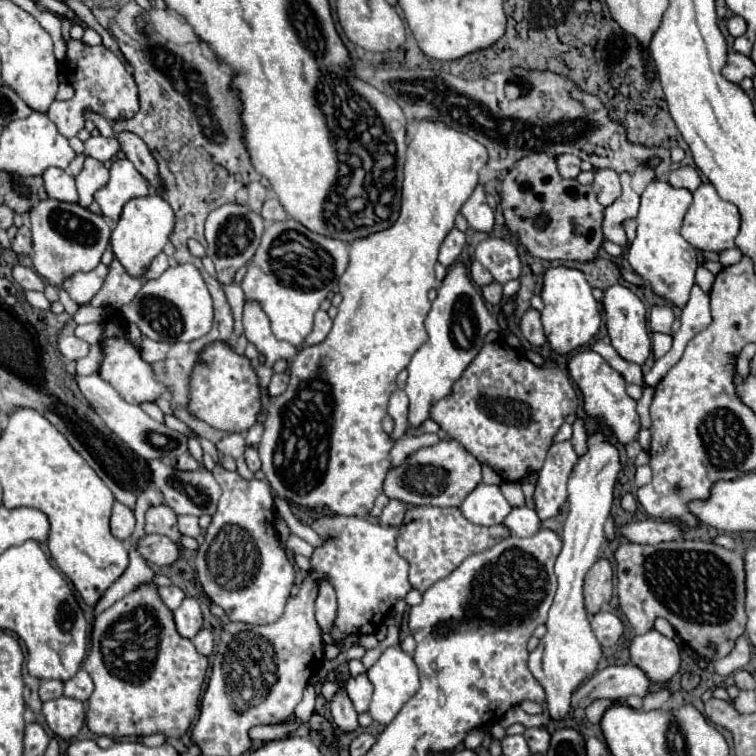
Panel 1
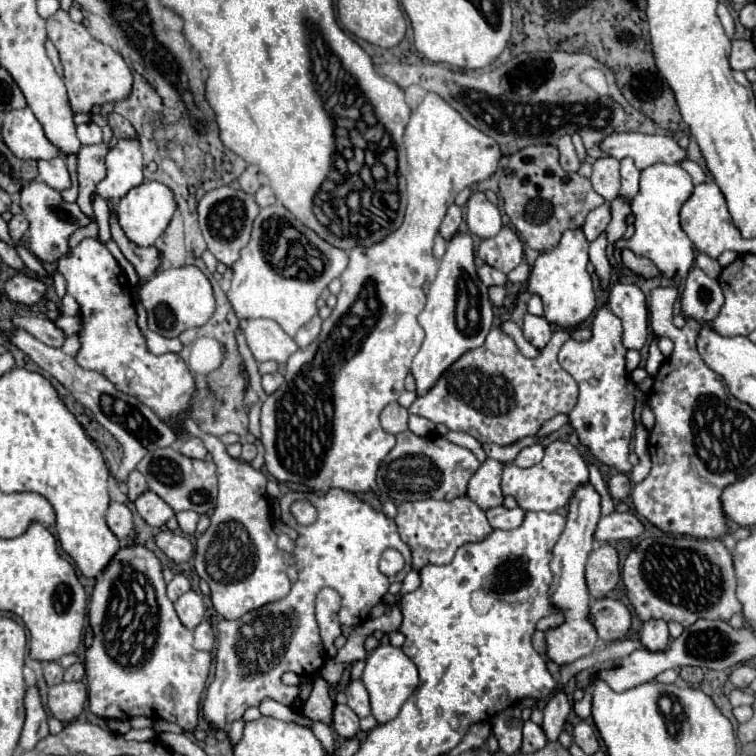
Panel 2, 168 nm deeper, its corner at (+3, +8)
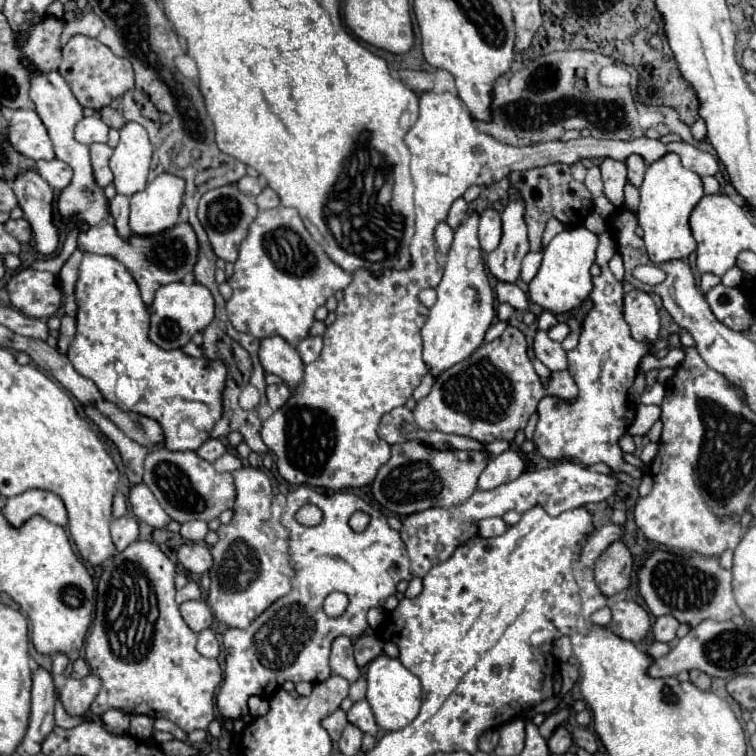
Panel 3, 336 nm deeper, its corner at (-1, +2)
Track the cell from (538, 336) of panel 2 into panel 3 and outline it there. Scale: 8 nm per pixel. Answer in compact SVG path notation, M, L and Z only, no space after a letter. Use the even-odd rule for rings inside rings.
M538 331L534 337L534 355L552 371L564 371L568 361L566 361L566 351L562 349L560 343L552 341L546 331Z

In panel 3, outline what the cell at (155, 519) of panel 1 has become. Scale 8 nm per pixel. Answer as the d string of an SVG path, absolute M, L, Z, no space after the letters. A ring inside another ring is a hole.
M144 483L130 487L128 501L132 503L134 515L140 521L148 523L150 527L166 527L170 523L170 517L166 515L166 511L160 507L156 497L152 495L152 491Z

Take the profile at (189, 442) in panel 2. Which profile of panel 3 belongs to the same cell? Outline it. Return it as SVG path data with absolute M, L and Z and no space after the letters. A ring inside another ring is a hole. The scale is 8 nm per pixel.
M208 439L196 453L198 453L202 459L214 463L214 461L216 461L218 457L222 457L226 451L228 451L228 447L224 445L224 441L220 441L220 439Z

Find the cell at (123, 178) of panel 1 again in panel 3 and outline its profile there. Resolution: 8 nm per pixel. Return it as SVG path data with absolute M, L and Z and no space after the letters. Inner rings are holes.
M128 121L120 129L120 141L110 159L116 191L122 195L134 195L146 187L148 169L152 159L152 143L148 131L134 121Z

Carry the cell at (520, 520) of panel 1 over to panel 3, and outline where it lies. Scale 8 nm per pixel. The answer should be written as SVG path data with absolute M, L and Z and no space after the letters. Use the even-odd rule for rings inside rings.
M490 517L490 519L482 519L480 523L476 523L476 527L478 527L478 535L480 537L496 537L496 535L502 535L506 529L508 529L508 525L500 519L500 517Z

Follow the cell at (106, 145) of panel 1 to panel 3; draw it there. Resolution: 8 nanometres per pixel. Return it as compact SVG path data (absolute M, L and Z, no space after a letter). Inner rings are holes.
M96 115L84 117L74 129L74 137L84 145L106 143L108 141L108 125Z

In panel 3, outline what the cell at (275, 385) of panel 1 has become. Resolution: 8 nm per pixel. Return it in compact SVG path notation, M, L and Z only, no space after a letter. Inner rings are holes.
M282 383L282 385L270 385L268 389L266 389L266 397L268 397L268 405L276 411L276 409L280 409L286 401L288 401L288 397L290 397L290 389Z

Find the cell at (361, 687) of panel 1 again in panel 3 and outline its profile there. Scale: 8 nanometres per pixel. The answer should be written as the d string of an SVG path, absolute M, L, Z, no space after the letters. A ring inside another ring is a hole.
M368 701L354 703L352 709L346 715L348 715L348 723L358 727L362 733L370 733L374 737L378 735L378 725L376 725L376 719L372 715L372 709L370 709Z

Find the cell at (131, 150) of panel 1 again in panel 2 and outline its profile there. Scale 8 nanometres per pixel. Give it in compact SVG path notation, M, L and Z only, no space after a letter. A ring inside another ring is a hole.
M110 113L108 115L108 125L114 131L114 137L118 137L118 139L132 139L132 137L136 137L136 129L130 125L130 121L126 121L118 113Z

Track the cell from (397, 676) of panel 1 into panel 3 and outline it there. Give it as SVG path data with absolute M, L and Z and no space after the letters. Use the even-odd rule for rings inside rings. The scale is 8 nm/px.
M378 655L368 665L366 681L368 681L366 701L372 707L376 723L384 731L398 731L406 727L412 719L416 719L420 711L420 701L422 701L422 685L420 685L420 679L414 673L410 673L398 659L392 659L388 655Z

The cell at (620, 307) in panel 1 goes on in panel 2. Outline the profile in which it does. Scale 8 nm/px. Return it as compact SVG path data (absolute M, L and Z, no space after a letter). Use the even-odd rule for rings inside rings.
M614 283L610 289L610 311L620 317L626 349L642 349L648 339L648 307L644 293L632 283Z

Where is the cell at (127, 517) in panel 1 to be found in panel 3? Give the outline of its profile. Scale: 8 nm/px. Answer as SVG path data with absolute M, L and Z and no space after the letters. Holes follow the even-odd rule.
M120 517L112 521L112 541L118 551L124 551L138 539L138 523L132 517Z

